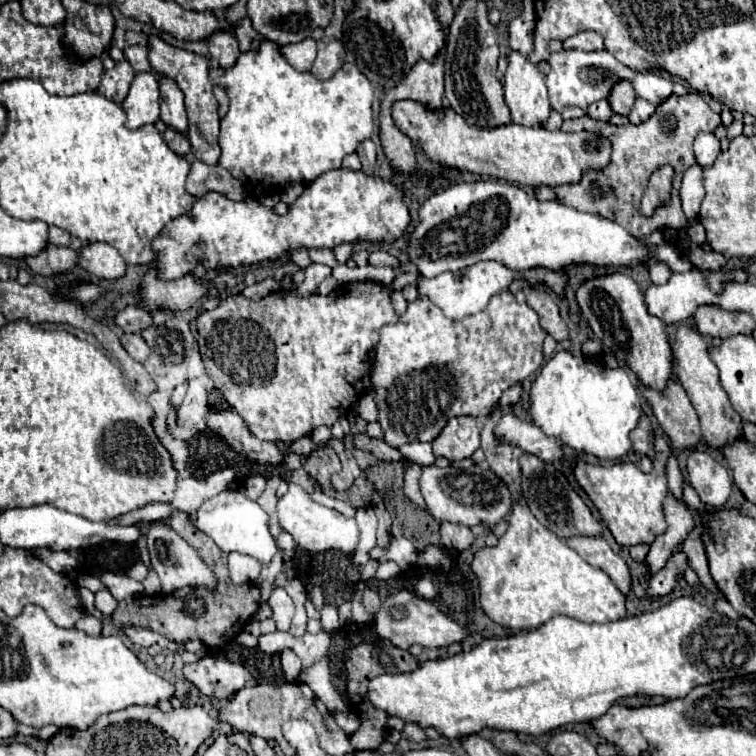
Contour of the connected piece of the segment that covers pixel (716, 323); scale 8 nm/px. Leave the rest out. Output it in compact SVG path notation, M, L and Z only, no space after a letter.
M705 304L693 314L697 330L705 336L727 338L733 334L751 334L755 330L755 320L747 312L729 312L717 304Z

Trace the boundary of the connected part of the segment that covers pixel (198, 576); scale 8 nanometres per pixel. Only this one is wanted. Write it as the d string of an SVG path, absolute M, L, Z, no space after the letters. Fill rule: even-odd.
M153 522L149 532L147 532L147 542L149 542L149 554L151 562L159 574L161 580L161 592L171 594L183 586L205 586L213 588L215 586L215 574L213 570L197 556L197 552L171 528L169 522Z

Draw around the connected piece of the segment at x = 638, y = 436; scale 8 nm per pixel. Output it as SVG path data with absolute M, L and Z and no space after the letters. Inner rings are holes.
M641 416L637 428L631 432L631 440L633 440L635 454L649 456L649 458L655 456L655 450L653 450L653 430L651 430L651 422L649 422L647 416Z

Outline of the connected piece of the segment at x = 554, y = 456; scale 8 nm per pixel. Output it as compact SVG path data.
M507 414L501 418L495 436L503 436L509 444L519 446L523 452L535 454L541 460L553 462L559 460L563 456L561 444L557 438L549 438L541 432L541 428L537 428L531 420L519 420L513 414Z

